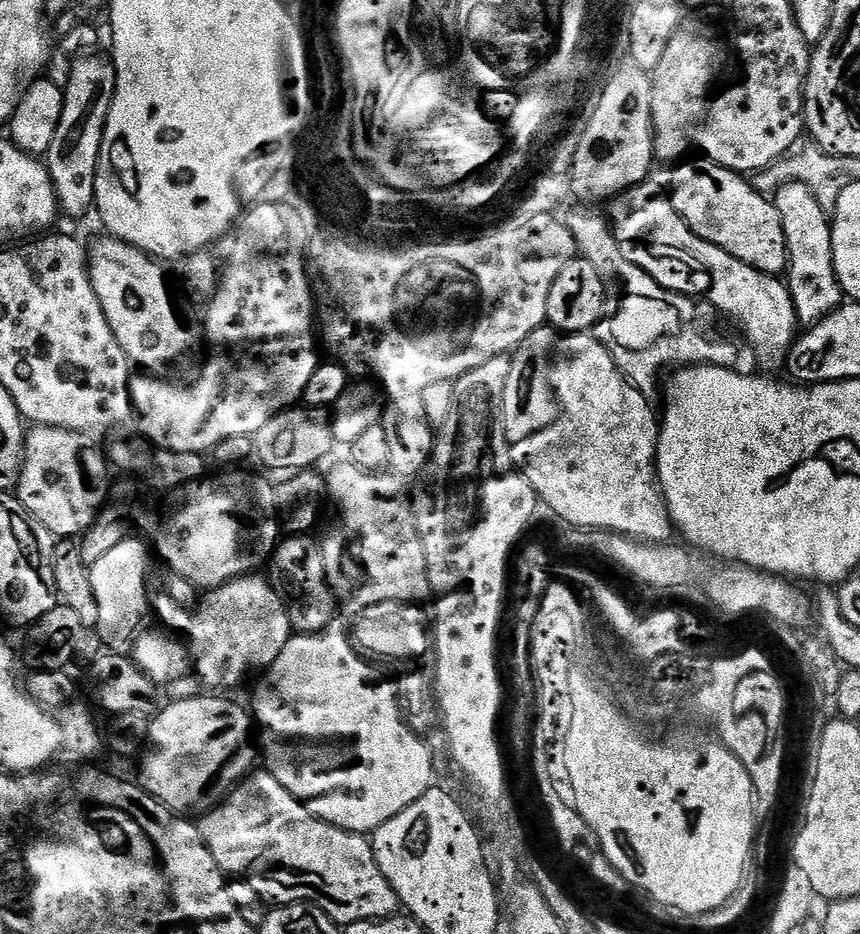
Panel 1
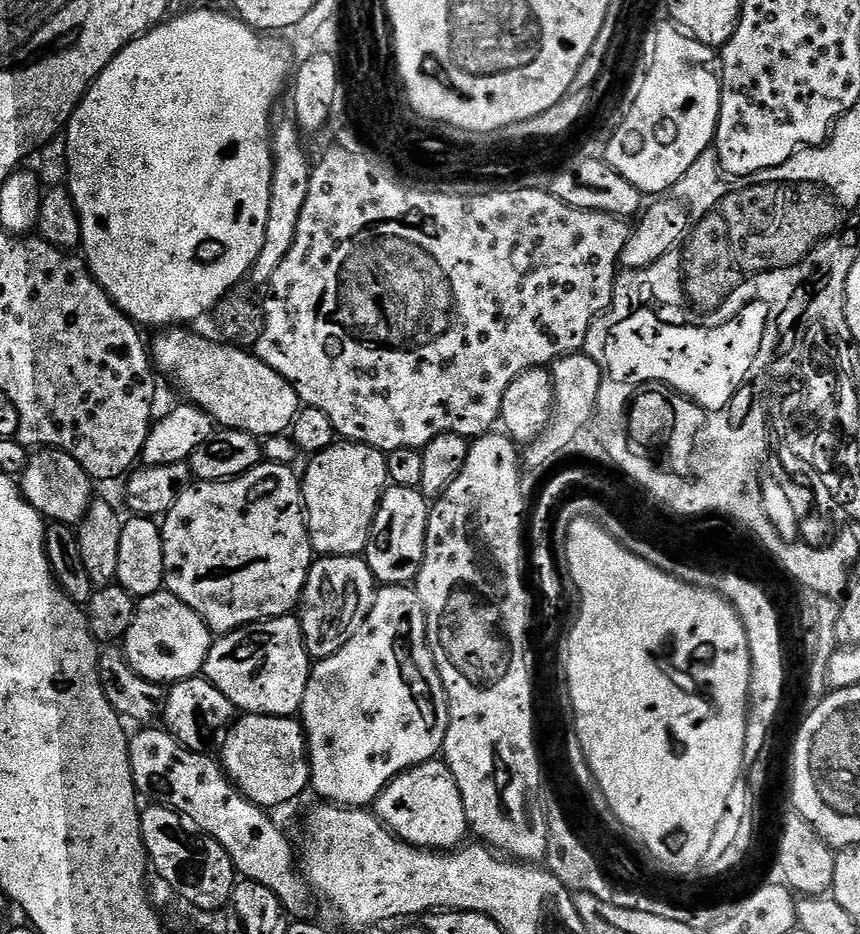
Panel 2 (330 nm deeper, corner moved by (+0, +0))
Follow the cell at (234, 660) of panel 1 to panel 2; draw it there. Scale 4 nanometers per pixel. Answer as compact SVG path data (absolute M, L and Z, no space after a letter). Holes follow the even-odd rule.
M289 614L246 624L217 635L212 641L212 649L204 663L202 676L214 686L218 686L218 690L222 690L222 694L226 694L226 698L230 698L230 702L241 713L292 718L299 713L302 706L313 663L308 654L308 646L304 642L304 631L300 621L295 615Z

